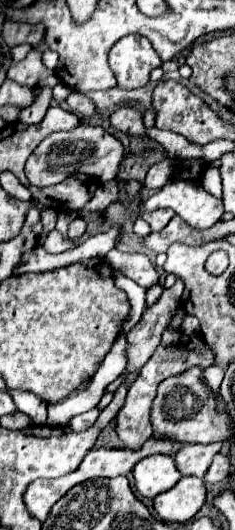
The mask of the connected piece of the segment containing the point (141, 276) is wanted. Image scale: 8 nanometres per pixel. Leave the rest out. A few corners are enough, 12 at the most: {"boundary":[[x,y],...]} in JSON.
{"boundary":[[107,253],[113,269],[121,267],[143,289],[159,283],[153,263],[141,253]]}

